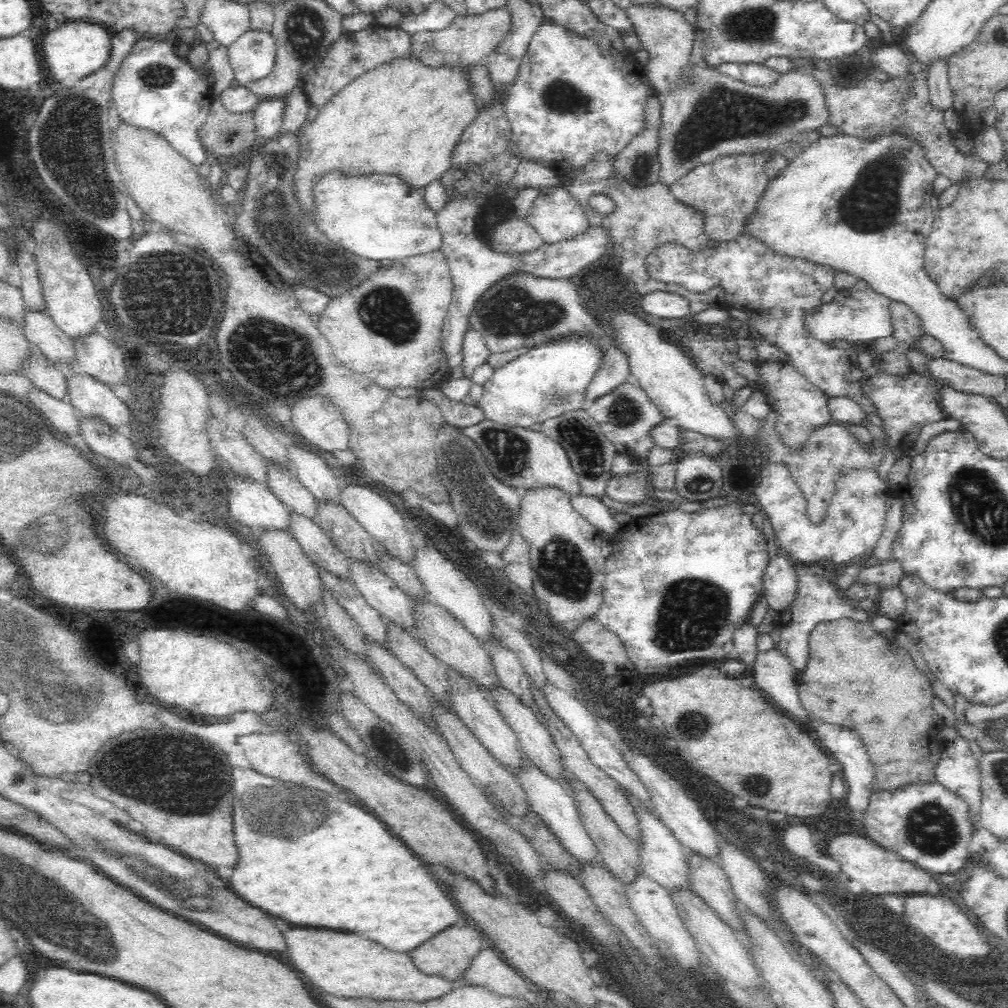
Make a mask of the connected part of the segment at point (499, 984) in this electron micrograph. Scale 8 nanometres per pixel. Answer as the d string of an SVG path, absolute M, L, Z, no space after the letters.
M490 946L474 958L472 968L462 976L466 984L486 984L500 994L526 994L530 988L528 980L500 954L498 948Z

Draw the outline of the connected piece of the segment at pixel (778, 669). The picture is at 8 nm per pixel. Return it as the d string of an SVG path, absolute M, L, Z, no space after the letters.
M776 648L758 652L750 668L754 668L752 684L760 688L768 700L772 700L780 710L784 710L798 722L808 720L808 714L800 706L796 678L792 678L792 668L786 656L782 656Z

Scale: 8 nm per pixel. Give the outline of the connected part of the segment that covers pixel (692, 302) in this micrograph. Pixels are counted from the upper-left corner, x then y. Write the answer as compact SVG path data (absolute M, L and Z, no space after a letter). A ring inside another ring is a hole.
M598 152L596 158L592 158L580 170L566 168L566 170L560 170L558 174L560 174L562 186L566 190L570 190L574 200L578 200L578 204L584 210L584 214L588 216L592 228L602 230L602 234L606 236L608 254L610 254L610 258L616 260L620 274L626 276L632 284L636 284L636 290L640 294L648 294L654 290L666 290L666 292L680 294L684 300L688 300L690 316L702 314L702 310L708 310L708 308L716 306L718 302L724 302L726 294L720 288L694 292L694 290L688 290L678 284L662 284L662 282L652 280L648 276L646 258L648 258L650 250L654 246L658 246L660 242L678 240L692 250L704 250L710 242L710 236L706 234L706 226L708 226L710 216L706 216L706 212L700 212L694 206L686 206L684 202L676 200L670 186L662 184L660 180L650 182L650 186L638 186L636 182L626 180L626 176L622 176L622 172L618 172L618 166L620 166L618 156L614 156L614 152ZM592 194L608 194L616 202L618 208L610 216L596 214L588 204L588 198Z

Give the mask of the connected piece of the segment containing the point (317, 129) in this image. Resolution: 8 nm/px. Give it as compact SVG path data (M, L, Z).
M416 54L398 56L362 74L324 108L316 110L300 136L296 184L304 208L312 210L310 182L324 174L322 170L398 172L420 188L442 180L452 168L454 150L458 150L464 130L482 114L474 94L474 66L430 66Z

